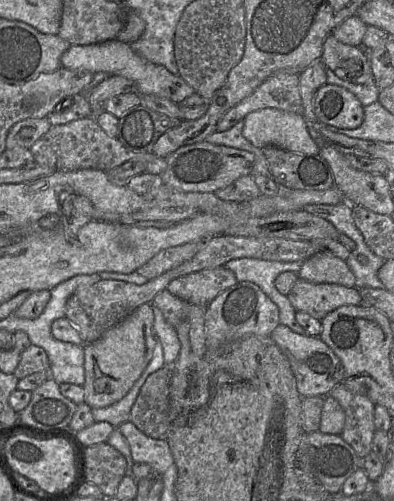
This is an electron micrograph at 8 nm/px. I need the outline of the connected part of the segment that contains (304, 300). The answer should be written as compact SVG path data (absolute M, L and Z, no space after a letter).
M301 278L297 279L287 298L296 311L307 313L320 321L341 306L364 305L357 287L316 284Z

